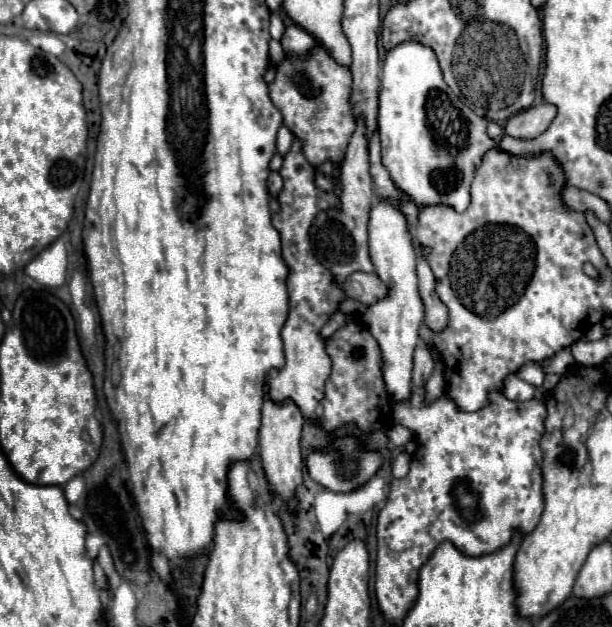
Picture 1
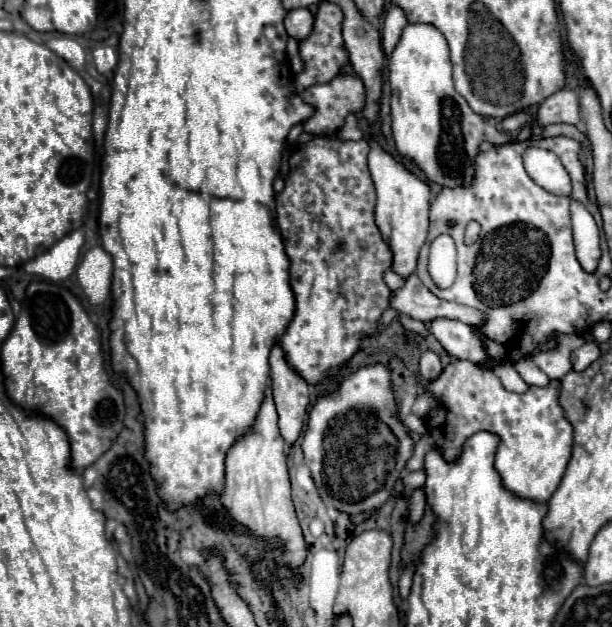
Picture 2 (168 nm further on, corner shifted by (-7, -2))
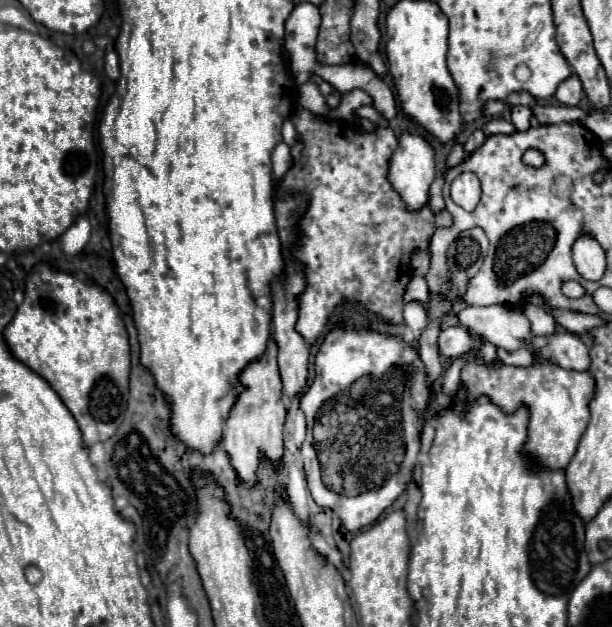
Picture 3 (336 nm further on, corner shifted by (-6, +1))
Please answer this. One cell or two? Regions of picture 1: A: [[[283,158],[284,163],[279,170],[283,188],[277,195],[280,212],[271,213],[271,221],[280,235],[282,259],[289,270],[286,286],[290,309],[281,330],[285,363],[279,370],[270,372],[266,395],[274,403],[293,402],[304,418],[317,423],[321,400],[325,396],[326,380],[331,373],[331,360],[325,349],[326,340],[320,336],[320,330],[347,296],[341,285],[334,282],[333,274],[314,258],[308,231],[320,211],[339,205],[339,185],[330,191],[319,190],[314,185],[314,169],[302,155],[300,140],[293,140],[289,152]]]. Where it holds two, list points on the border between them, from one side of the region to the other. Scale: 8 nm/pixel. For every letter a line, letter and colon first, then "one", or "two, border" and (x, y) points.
A: one

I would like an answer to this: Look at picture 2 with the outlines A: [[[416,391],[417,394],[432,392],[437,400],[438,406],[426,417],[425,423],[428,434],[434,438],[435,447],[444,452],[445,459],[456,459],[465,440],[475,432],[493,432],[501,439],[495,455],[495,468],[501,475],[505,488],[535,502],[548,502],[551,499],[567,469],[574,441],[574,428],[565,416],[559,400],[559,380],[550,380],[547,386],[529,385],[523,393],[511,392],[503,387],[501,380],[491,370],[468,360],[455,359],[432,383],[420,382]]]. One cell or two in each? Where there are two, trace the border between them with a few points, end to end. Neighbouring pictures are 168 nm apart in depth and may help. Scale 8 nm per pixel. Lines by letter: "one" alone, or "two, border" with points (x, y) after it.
A: one

